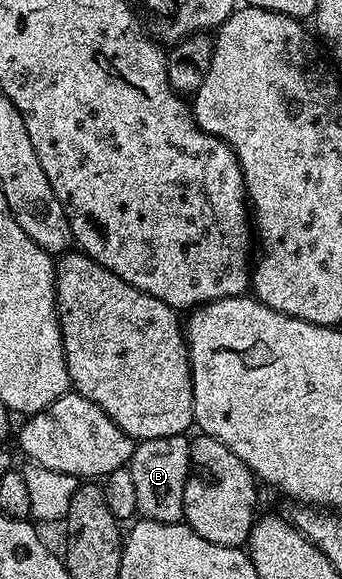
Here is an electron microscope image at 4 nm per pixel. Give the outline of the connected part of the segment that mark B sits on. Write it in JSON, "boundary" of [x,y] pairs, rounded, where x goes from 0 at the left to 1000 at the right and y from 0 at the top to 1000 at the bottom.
{"boundary":[[[535,750],[395,765],[386,794],[368,810],[392,822],[392,845],[404,857],[398,877],[412,896],[436,895],[453,902],[523,902],[535,896],[556,807],[556,763]]]}

